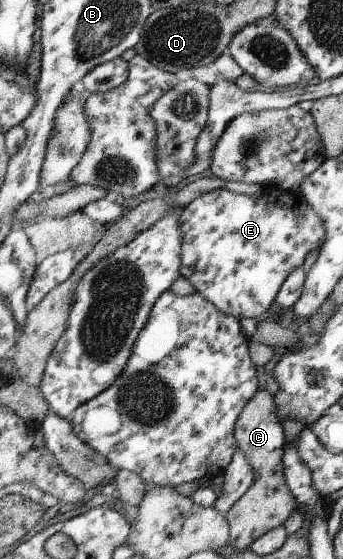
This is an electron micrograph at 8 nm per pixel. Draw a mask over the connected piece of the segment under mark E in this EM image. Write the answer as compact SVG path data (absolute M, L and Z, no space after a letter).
M221 187L197 197L182 209L181 233L183 277L220 312L237 319L256 320L274 307L279 288L291 273L302 267L307 253L323 247L326 223L308 206L299 190L293 193L273 187L271 195L252 196Z

